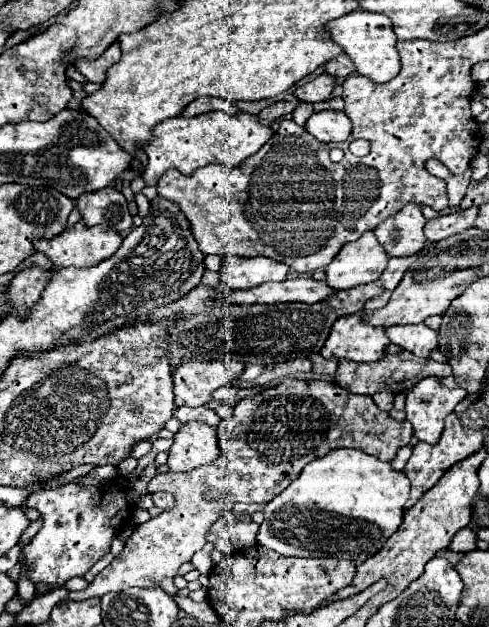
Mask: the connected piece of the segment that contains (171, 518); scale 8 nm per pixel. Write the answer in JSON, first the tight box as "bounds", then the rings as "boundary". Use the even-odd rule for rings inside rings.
{"bounds":[59,378,413,604],"boundary":[[[289,378],[289,380],[281,380],[273,386],[269,386],[267,390],[259,392],[253,398],[243,398],[235,404],[233,418],[223,420],[217,426],[217,444],[219,444],[217,462],[207,464],[205,468],[195,468],[193,472],[183,472],[183,474],[173,474],[173,472],[155,474],[147,484],[147,492],[149,494],[159,492],[159,490],[171,492],[175,496],[175,508],[165,510],[159,516],[151,518],[149,522],[137,526],[133,536],[127,540],[123,554],[119,558],[115,558],[103,572],[99,572],[85,590],[69,592],[69,596],[65,596],[59,604],[79,602],[79,600],[87,600],[93,596],[101,598],[109,592],[123,592],[129,586],[139,586],[139,588],[157,586],[157,588],[165,590],[169,596],[175,596],[177,588],[173,586],[173,578],[177,576],[179,566],[185,562],[191,562],[193,554],[203,548],[209,526],[215,522],[217,508],[223,504],[219,500],[207,500],[205,498],[207,490],[217,490],[217,492],[221,492],[223,500],[229,498],[231,502],[265,504],[273,496],[283,492],[285,486],[289,482],[293,482],[309,462],[323,458],[333,448],[357,448],[357,450],[377,456],[383,462],[391,462],[397,456],[397,450],[411,442],[411,436],[413,436],[413,426],[407,420],[397,422],[387,412],[379,410],[371,396],[357,396],[357,394],[353,394],[333,382],[325,382],[325,380],[307,382],[307,380]]]}

